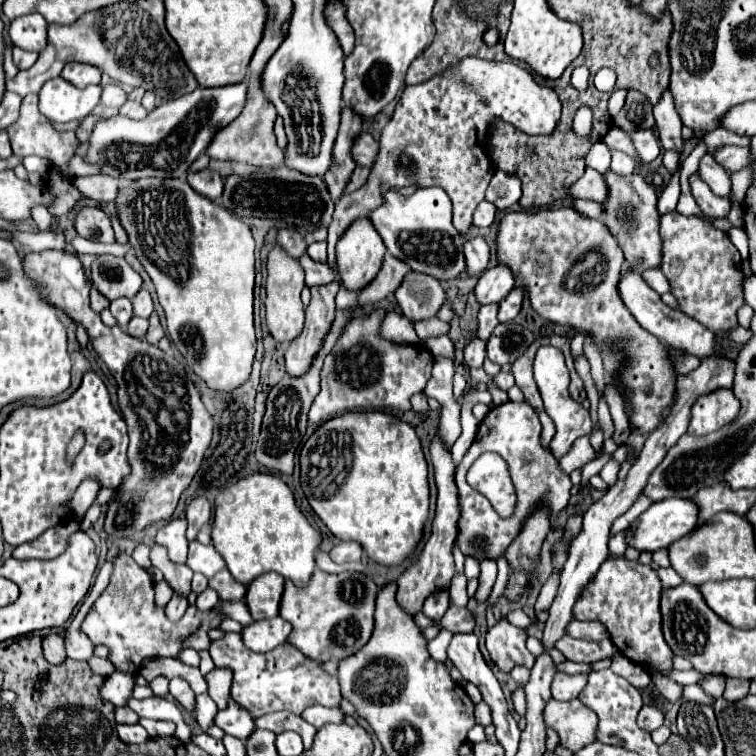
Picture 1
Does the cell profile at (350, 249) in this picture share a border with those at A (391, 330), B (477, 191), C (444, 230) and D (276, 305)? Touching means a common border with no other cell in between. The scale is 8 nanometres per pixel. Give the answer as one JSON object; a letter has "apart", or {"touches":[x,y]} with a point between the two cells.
{"A":"apart","B":{"touches":[342,235]},"C":{"touches":[378,233]},"D":"apart"}

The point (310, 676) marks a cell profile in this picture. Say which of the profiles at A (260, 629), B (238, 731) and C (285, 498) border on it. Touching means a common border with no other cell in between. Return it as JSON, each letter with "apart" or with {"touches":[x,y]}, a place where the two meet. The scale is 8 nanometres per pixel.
{"A":{"touches":[255,650]},"B":{"touches":[242,708]},"C":"apart"}

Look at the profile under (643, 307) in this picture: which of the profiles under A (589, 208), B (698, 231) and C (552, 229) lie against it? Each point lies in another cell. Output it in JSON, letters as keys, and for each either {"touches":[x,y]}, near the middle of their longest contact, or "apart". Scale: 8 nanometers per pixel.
{"A":"apart","B":{"touches":[700,323]},"C":{"touches":[634,316]}}

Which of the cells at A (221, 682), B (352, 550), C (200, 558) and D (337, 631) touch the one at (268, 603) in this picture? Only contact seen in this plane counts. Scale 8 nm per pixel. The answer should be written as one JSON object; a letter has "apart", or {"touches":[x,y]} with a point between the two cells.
{"A":"apart","B":"apart","C":"apart","D":{"touches":[281,597]}}

